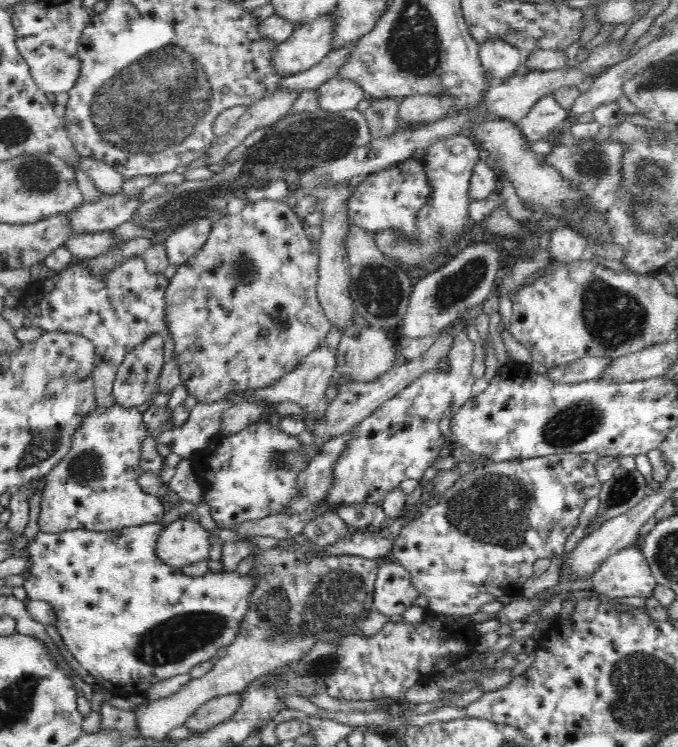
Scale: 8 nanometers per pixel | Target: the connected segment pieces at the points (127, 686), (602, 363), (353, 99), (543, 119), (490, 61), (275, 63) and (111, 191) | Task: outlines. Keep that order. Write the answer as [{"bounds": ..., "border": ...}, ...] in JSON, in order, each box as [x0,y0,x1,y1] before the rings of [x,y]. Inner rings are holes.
[{"bounds":[24,522,258,696],"border":[[[160,522],[140,523],[138,526],[120,527],[116,530],[63,530],[63,531],[42,531],[38,532],[32,542],[24,547],[26,554],[30,556],[32,568],[30,576],[25,581],[24,588],[30,600],[43,599],[52,606],[56,615],[56,632],[60,634],[66,650],[72,654],[72,658],[78,660],[78,664],[86,670],[90,676],[94,677],[98,683],[106,690],[110,690],[113,695],[124,696],[128,694],[143,694],[145,690],[158,679],[169,677],[175,674],[189,673],[197,664],[213,660],[216,651],[225,648],[234,640],[238,632],[239,622],[243,614],[247,611],[247,596],[253,589],[253,584],[258,582],[258,578],[250,579],[250,576],[241,576],[236,573],[212,572],[200,577],[186,576],[181,568],[175,568],[165,564],[158,553],[156,544],[162,532],[166,530],[164,524]]]},{"bounds":[547,357,614,382],"border":[[[584,357],[571,365],[550,367],[547,374],[552,381],[558,382],[595,381],[604,376],[612,362],[614,359],[610,357]]]},{"bounds":[316,78,365,113],"border":[[[337,78],[324,82],[316,93],[318,93],[318,110],[328,113],[354,110],[359,102],[365,99],[362,89],[350,81],[338,81]]]},{"bounds":[517,96,570,143],"border":[[[546,96],[534,104],[528,114],[524,115],[517,124],[522,133],[533,143],[536,140],[546,141],[552,132],[564,128],[570,117],[569,111],[564,110],[554,101],[554,96]]]},{"bounds":[480,40,523,82],"border":[[[488,40],[480,45],[480,60],[490,76],[496,78],[496,82],[504,82],[512,76],[514,71],[523,64],[522,52],[502,40]]]},{"bounds":[269,16,334,77],"border":[[[331,16],[294,29],[292,35],[274,47],[269,66],[275,74],[286,77],[310,70],[329,54],[331,36],[334,36]]]},{"bounds":[80,157,126,196],"border":[[[81,157],[80,162],[80,170],[94,180],[96,188],[103,196],[116,196],[123,192],[122,184],[126,178],[113,166],[89,157]]]}]

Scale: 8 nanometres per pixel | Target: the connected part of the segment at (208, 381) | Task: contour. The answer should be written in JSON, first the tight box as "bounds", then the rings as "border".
{"bounds":[163,199,332,404],"border":[[[258,199],[253,203],[245,203],[244,209],[236,214],[219,215],[214,222],[207,241],[185,262],[178,265],[169,280],[165,292],[163,320],[166,323],[167,334],[174,340],[173,359],[179,368],[179,377],[183,388],[197,402],[212,404],[225,400],[232,392],[240,394],[246,390],[268,388],[288,374],[310,352],[325,344],[326,334],[332,327],[332,322],[326,317],[323,306],[317,297],[319,248],[318,242],[312,243],[305,235],[301,218],[293,211],[292,203],[288,200]]]}

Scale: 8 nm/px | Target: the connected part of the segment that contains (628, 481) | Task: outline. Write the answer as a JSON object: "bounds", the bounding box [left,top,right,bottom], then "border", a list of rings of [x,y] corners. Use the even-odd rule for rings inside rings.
{"bounds":[598,467,648,520],"border":[[[619,467],[616,475],[601,483],[598,512],[610,520],[634,509],[648,494],[646,480],[638,470]]]}

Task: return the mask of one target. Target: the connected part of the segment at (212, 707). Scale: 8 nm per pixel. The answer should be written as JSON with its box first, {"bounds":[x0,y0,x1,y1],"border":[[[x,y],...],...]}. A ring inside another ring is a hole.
{"bounds":[183,694,240,731],"border":[[[239,694],[222,695],[201,704],[194,714],[183,722],[190,731],[208,731],[222,722],[232,719],[240,708]]]}

